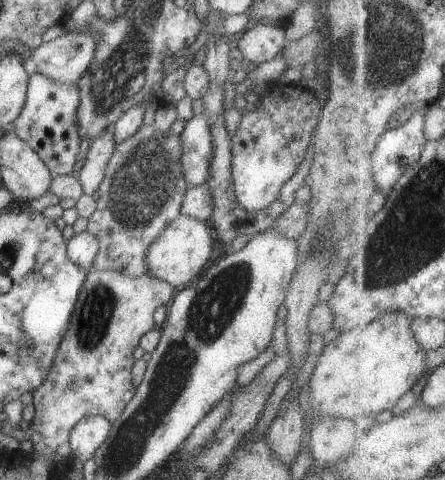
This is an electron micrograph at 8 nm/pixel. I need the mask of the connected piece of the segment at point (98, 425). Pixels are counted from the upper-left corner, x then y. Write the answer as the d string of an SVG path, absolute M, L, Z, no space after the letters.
M88 415L81 418L69 434L69 448L72 456L82 462L91 459L97 446L107 438L111 422L103 416Z

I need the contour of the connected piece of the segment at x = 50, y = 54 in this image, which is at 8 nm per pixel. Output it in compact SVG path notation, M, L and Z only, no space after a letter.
M67 32L31 49L35 72L59 84L77 83L88 72L95 54L95 40L89 33Z

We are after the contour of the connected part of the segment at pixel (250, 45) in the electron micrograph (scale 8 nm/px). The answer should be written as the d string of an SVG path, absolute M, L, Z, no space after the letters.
M269 22L254 23L249 26L241 38L237 40L237 47L243 59L253 65L272 60L283 52L287 44L284 38L284 25Z

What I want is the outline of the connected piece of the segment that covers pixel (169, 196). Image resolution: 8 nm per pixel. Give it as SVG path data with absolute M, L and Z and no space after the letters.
M153 123L143 124L135 134L115 145L111 158L105 164L103 179L92 195L96 202L95 211L86 219L86 232L93 234L98 244L92 270L115 270L133 278L147 275L145 264L147 246L163 232L171 220L180 216L187 182L183 178L179 158L181 158L179 136L171 134L169 130L161 132Z

